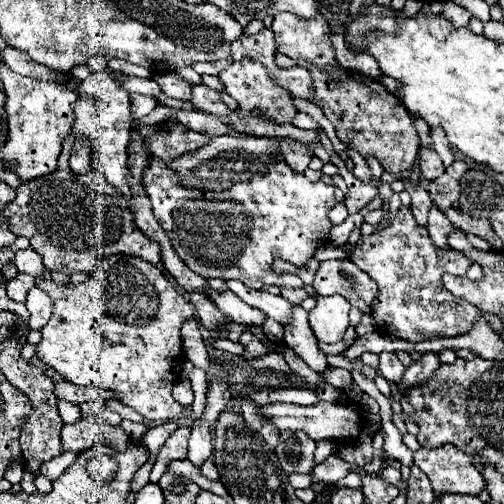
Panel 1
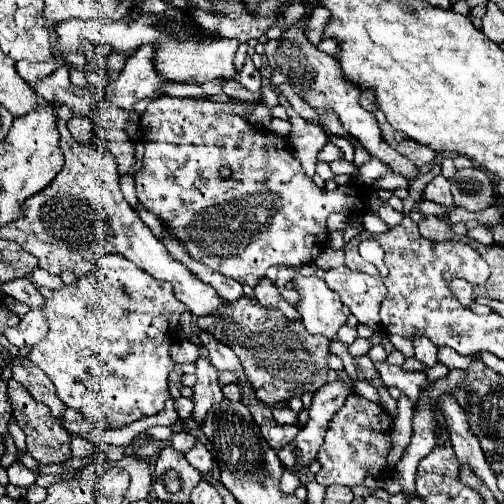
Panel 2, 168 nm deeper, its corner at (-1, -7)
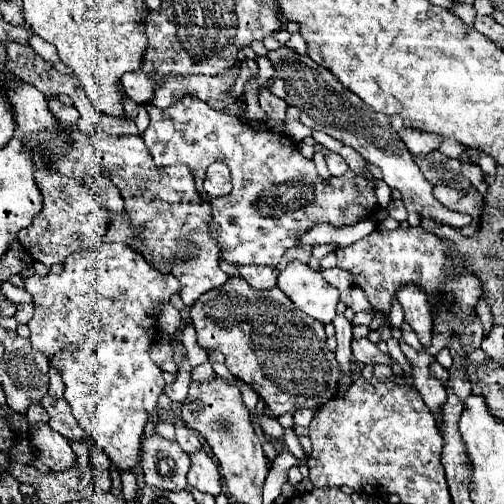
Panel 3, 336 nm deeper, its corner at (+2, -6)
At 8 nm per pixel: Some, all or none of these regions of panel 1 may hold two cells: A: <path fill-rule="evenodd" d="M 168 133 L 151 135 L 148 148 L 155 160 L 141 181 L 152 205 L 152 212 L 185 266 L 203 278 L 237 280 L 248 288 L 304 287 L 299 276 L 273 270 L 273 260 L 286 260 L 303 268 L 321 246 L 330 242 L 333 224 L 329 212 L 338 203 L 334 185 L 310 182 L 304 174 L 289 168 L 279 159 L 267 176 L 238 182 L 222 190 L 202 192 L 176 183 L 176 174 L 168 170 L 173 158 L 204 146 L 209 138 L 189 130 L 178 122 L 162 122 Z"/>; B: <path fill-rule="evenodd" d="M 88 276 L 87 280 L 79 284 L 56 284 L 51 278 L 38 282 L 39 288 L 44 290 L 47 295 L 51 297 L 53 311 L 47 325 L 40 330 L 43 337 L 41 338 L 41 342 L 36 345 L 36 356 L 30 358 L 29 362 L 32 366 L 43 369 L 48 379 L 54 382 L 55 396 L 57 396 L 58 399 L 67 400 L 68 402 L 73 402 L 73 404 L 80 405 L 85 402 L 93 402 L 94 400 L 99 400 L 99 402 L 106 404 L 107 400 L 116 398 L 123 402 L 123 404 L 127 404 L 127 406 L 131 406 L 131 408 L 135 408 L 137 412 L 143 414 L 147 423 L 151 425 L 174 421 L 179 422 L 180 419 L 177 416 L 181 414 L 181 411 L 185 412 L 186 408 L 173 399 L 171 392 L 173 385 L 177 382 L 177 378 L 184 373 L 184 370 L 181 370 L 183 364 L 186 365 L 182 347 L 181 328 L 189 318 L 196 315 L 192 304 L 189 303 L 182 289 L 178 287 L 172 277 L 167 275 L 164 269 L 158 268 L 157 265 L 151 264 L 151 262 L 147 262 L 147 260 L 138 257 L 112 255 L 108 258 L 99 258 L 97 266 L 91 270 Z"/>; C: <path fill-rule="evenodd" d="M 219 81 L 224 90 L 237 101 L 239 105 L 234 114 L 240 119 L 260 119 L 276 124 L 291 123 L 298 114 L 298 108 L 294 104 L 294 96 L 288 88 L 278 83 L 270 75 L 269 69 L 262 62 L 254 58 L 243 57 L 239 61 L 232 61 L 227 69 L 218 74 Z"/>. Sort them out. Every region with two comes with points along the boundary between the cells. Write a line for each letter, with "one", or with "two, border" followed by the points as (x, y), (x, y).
A: one
B: two, border (35, 356), (45, 361), (72, 383), (111, 390), (115, 397)
C: one

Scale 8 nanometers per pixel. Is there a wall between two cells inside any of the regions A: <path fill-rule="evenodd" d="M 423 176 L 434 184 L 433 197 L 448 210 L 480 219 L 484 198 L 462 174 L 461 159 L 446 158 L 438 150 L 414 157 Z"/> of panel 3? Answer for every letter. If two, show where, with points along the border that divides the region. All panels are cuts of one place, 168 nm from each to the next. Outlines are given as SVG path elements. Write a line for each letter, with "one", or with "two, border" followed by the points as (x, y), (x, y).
A: two, border (434, 185), (444, 184), (459, 189), (473, 189)

